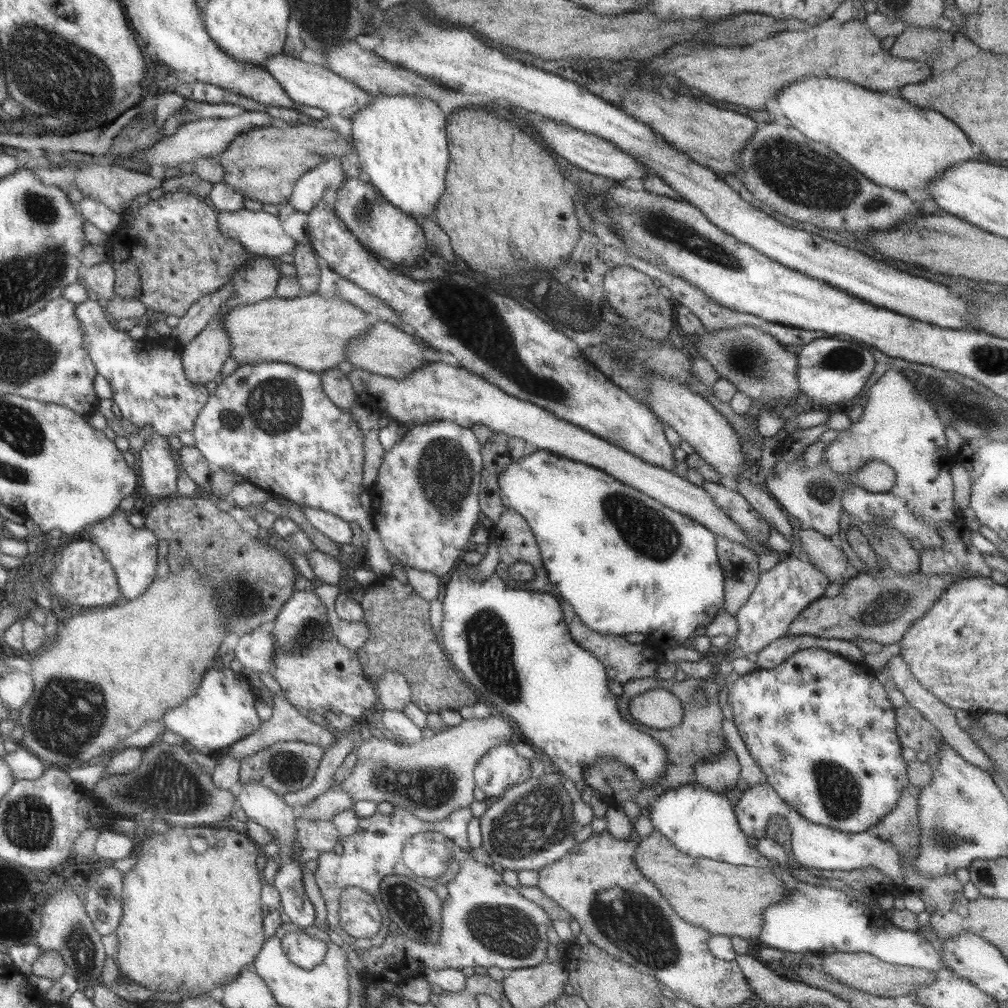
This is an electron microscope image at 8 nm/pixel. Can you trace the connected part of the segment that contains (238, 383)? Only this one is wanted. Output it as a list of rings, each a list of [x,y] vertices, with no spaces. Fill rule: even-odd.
[[[269,361],[259,362],[255,364],[242,364],[237,366],[235,370],[229,375],[222,377],[221,384],[210,386],[210,393],[201,407],[201,411],[194,421],[191,432],[193,433],[194,445],[193,447],[205,458],[208,463],[210,472],[215,469],[223,469],[225,471],[233,471],[247,483],[257,485],[257,488],[265,490],[271,495],[279,495],[286,498],[287,501],[293,502],[295,505],[303,505],[309,508],[320,508],[322,511],[333,514],[337,518],[341,518],[348,524],[351,522],[357,523],[361,528],[363,544],[366,544],[367,562],[376,576],[391,577],[391,563],[387,558],[385,548],[381,541],[379,541],[378,533],[375,531],[374,521],[372,520],[371,512],[366,512],[359,504],[359,495],[362,492],[361,481],[363,478],[362,465],[364,462],[364,446],[362,444],[362,432],[360,425],[352,418],[350,412],[342,412],[342,410],[335,404],[332,404],[327,396],[322,392],[322,385],[320,384],[319,373],[314,373],[304,368],[293,366],[283,362]]]

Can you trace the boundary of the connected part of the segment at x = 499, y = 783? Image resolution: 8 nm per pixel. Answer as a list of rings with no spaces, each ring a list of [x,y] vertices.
[[[511,744],[489,748],[473,769],[474,784],[485,796],[502,796],[503,791],[530,777],[531,762],[517,755]]]

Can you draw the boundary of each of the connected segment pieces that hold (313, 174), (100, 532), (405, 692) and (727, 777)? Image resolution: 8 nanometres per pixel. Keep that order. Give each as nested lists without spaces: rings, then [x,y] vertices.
[[[331,157],[303,173],[291,191],[288,204],[294,211],[308,213],[319,201],[328,188],[334,187],[336,192],[345,183],[347,176],[337,157]]]
[[[115,509],[104,520],[96,521],[89,530],[89,541],[101,549],[116,576],[122,600],[133,600],[143,594],[156,576],[157,538],[147,528],[134,528],[129,524],[129,513]]]
[[[391,670],[372,681],[377,701],[385,710],[401,711],[410,701],[409,685],[399,672]]]
[[[725,744],[723,752],[707,762],[693,764],[692,780],[705,790],[724,793],[726,789],[733,788],[739,778],[740,766],[735,752]]]

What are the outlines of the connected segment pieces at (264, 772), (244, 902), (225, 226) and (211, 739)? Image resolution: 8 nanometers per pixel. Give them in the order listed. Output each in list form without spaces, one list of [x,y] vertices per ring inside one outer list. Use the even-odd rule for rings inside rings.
[[[301,741],[276,742],[267,748],[254,752],[241,759],[239,766],[239,784],[259,783],[280,796],[287,792],[303,790],[313,778],[315,770],[323,756],[324,749],[319,745]]]
[[[170,827],[165,833],[149,832],[141,840],[139,845],[139,858],[131,870],[122,874],[121,905],[122,915],[114,934],[118,941],[117,954],[114,956],[119,972],[137,985],[141,985],[150,991],[158,993],[179,993],[181,998],[191,998],[209,992],[212,988],[223,985],[235,975],[239,974],[241,967],[252,964],[257,953],[261,951],[265,936],[261,924],[264,915],[261,912],[260,890],[262,883],[260,875],[255,866],[255,856],[260,853],[260,847],[255,844],[246,834],[241,834],[229,828],[197,827]],[[199,837],[205,840],[207,847],[203,852],[196,854],[189,844],[191,838]]]
[[[241,208],[235,212],[217,210],[217,229],[223,237],[235,239],[249,254],[278,257],[292,254],[295,241],[285,233],[277,216]]]
[[[229,666],[211,668],[201,676],[198,687],[185,702],[165,711],[162,721],[167,730],[191,744],[193,752],[212,756],[259,728],[262,721],[255,710],[256,699],[256,690],[242,674],[232,672]]]

